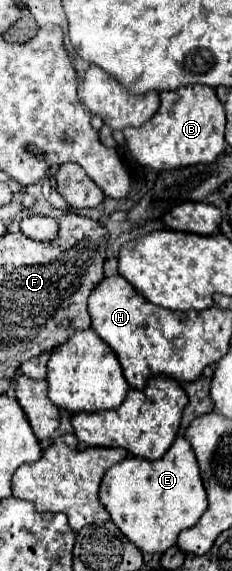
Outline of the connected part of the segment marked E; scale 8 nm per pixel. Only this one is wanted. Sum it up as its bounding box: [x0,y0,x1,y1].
[99,434,207,554]

